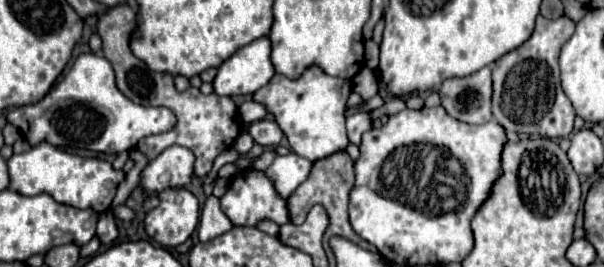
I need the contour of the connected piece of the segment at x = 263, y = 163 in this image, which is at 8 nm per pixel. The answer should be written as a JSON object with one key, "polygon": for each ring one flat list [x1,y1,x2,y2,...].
{"polygon":[[266,149,258,159,254,159,252,161,252,165,250,165,250,169,258,169,258,171,264,171,272,161,274,161,274,157,276,157,276,151,274,149]]}

